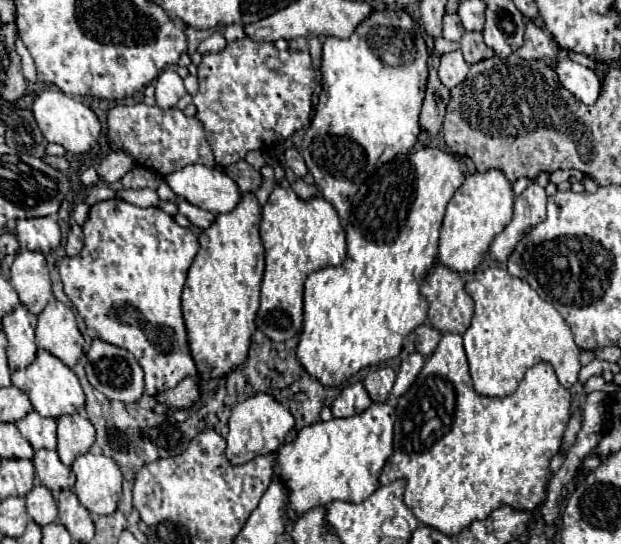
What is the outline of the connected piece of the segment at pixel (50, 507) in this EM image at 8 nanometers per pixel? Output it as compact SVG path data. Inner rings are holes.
M36 483L34 489L26 495L26 509L30 513L30 517L40 525L48 525L48 523L54 523L58 519L58 509L56 509L56 501L52 497L52 493Z

